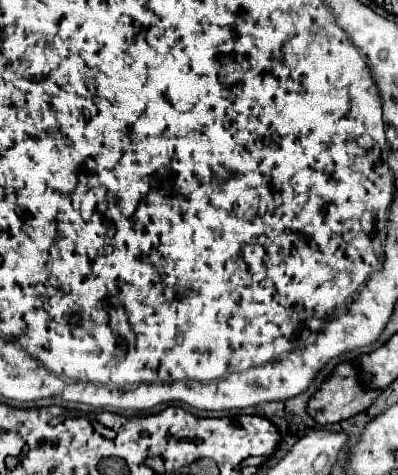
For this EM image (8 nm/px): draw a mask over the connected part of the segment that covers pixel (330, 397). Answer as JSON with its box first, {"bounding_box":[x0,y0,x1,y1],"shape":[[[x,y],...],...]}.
{"bounding_box":[308,363,380,425],"shape":[[[354,363],[334,367],[330,377],[324,379],[320,389],[308,401],[308,415],[320,425],[338,423],[364,409],[380,395],[380,391],[364,389],[354,375]]]}

